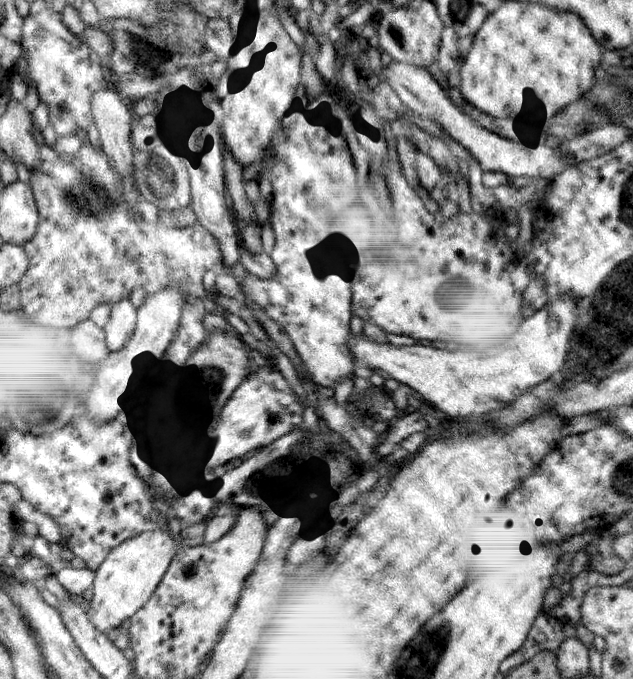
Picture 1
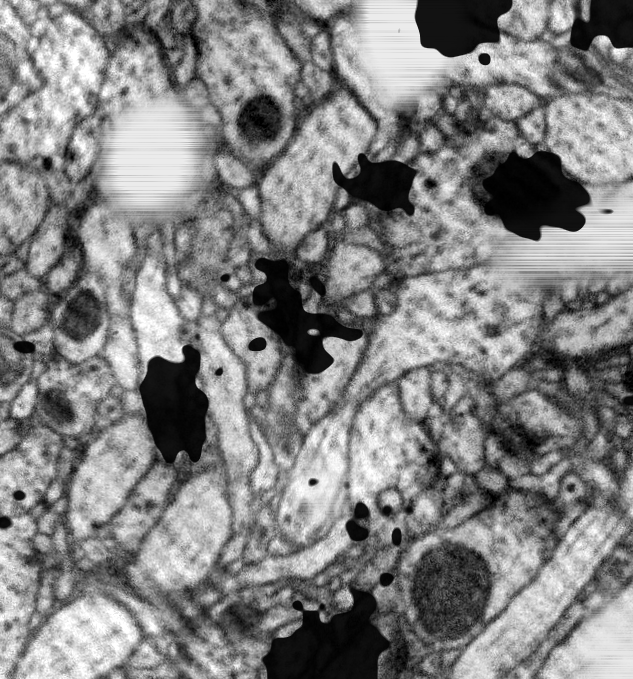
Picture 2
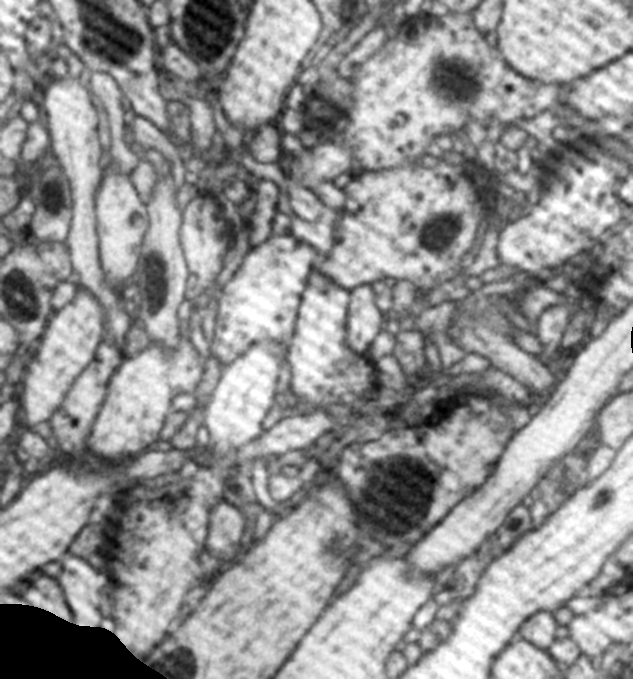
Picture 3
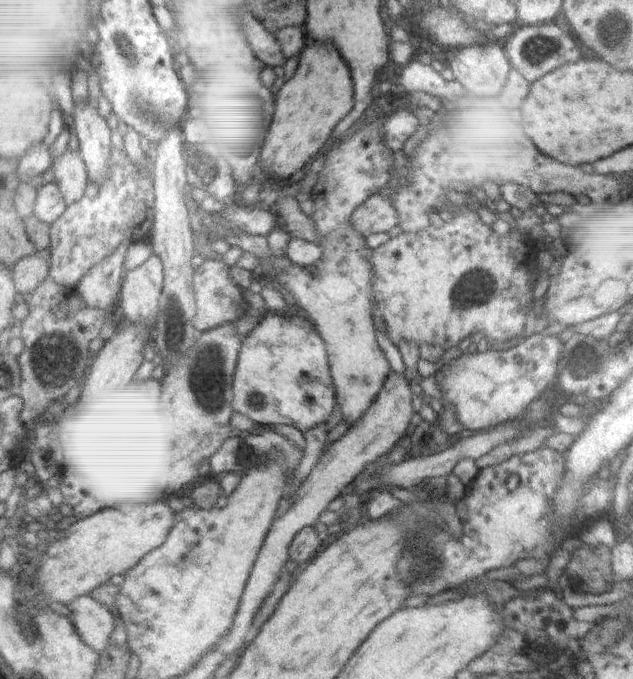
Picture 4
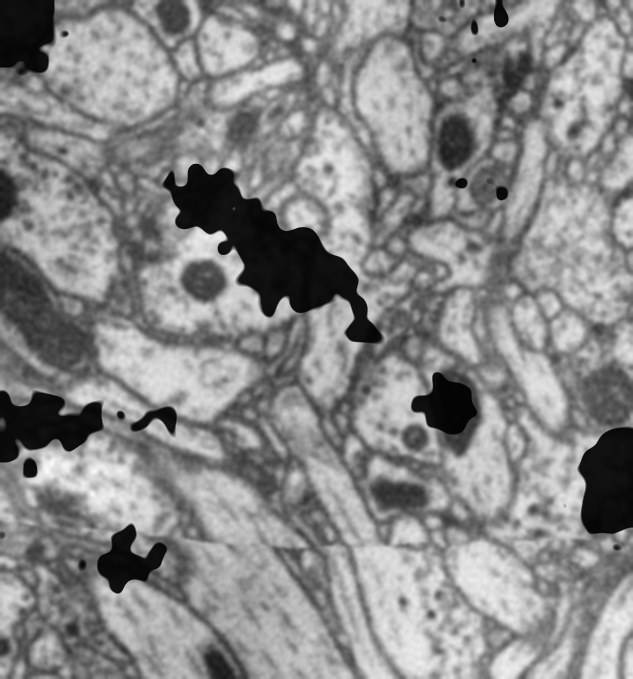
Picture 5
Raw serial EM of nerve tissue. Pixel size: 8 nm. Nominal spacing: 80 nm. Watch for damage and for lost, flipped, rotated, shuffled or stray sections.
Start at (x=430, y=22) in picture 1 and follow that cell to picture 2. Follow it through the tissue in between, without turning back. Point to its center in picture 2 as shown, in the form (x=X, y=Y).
(x=509, y=102)

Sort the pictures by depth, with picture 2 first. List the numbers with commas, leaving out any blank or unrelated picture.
2, 3, 4, 5, 1

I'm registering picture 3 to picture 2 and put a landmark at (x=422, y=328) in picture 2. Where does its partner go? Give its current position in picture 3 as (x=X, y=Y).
(x=372, y=237)

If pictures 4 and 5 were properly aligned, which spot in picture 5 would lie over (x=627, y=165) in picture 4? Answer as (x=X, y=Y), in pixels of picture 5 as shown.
(x=67, y=128)

